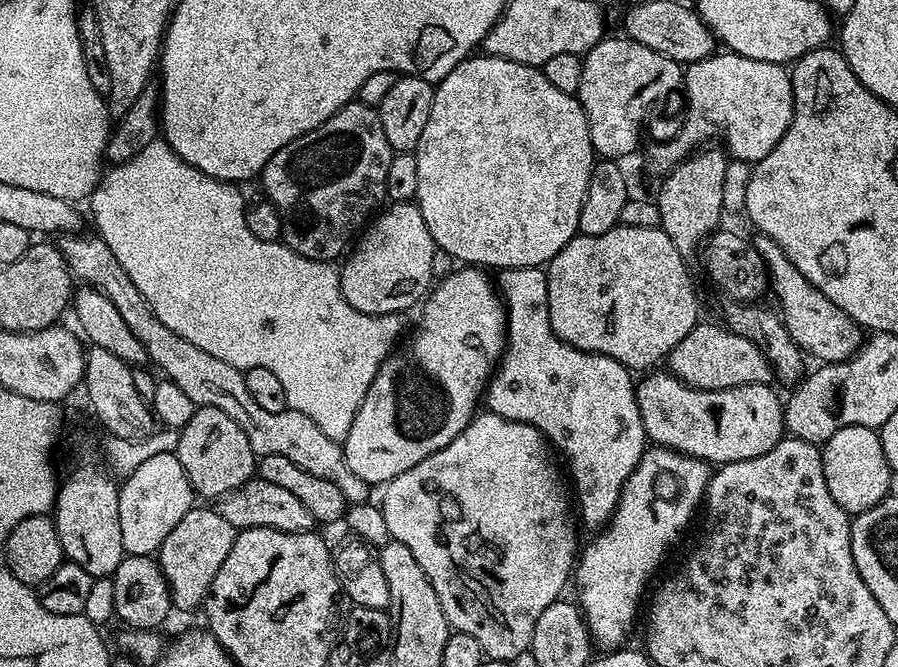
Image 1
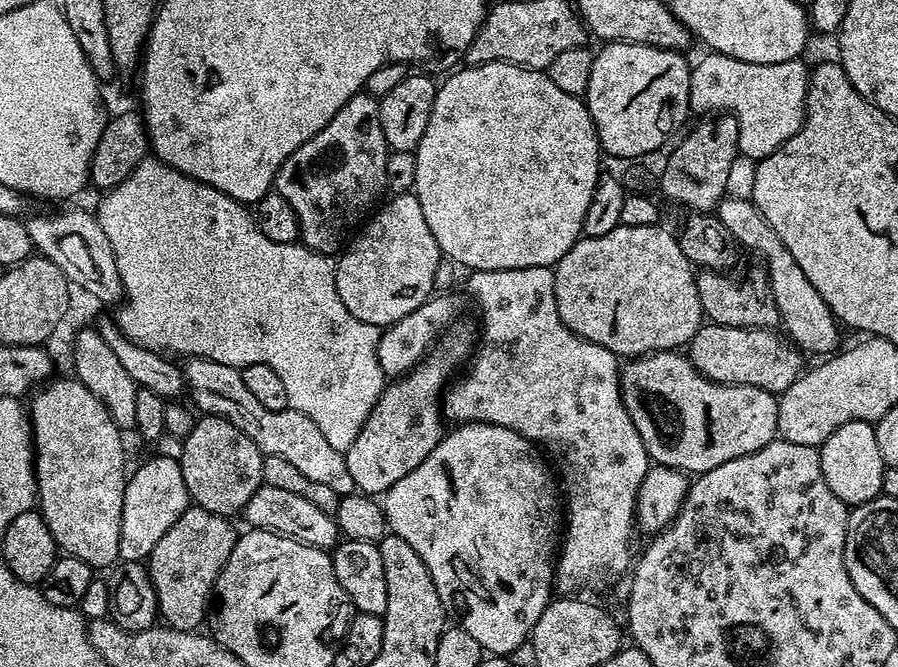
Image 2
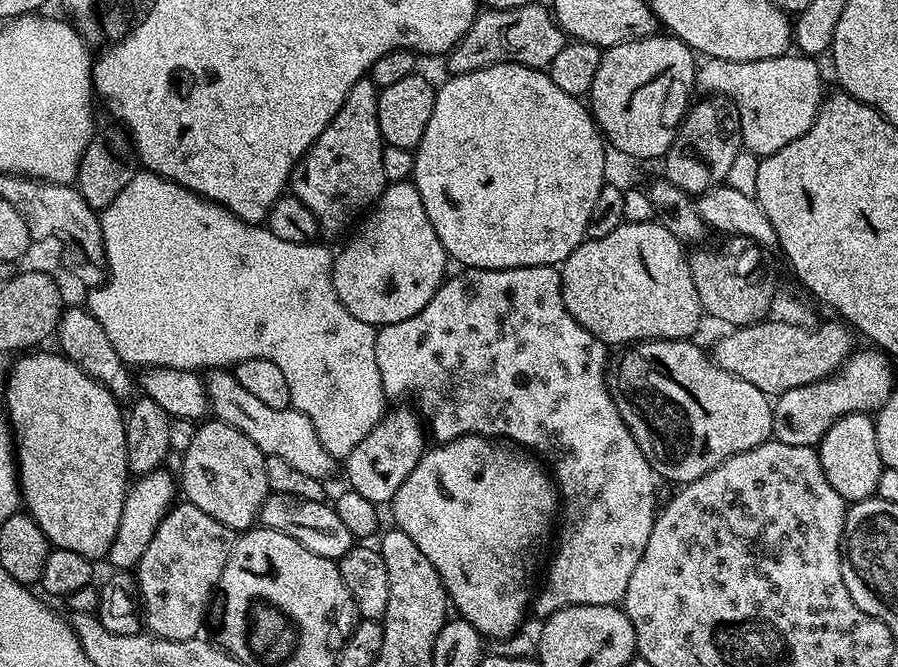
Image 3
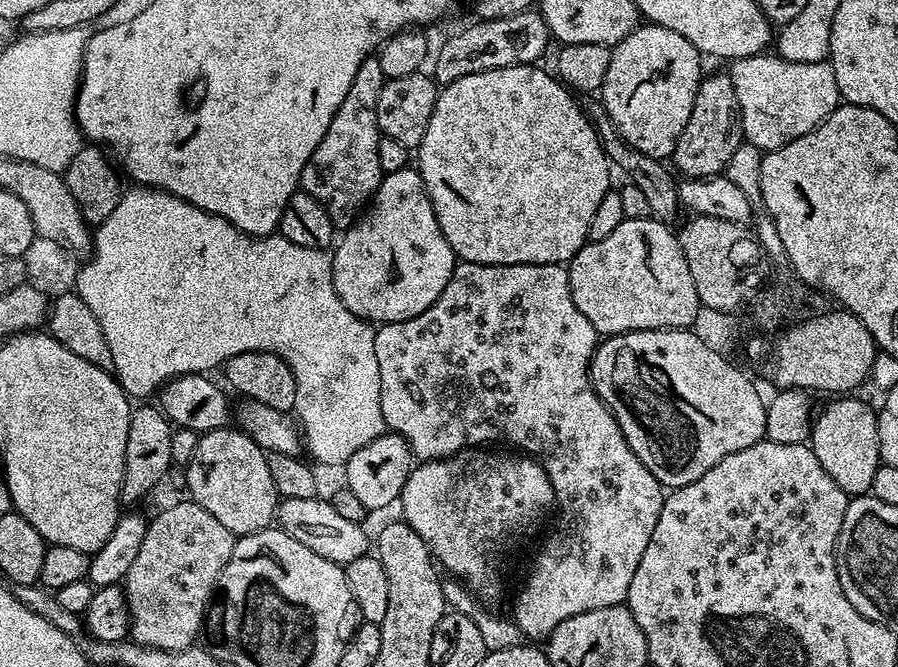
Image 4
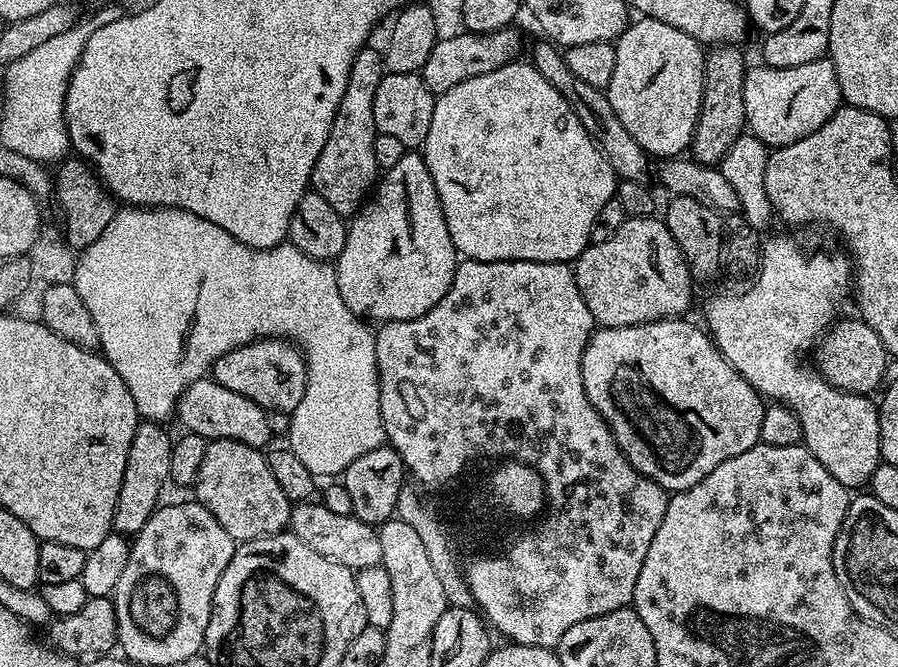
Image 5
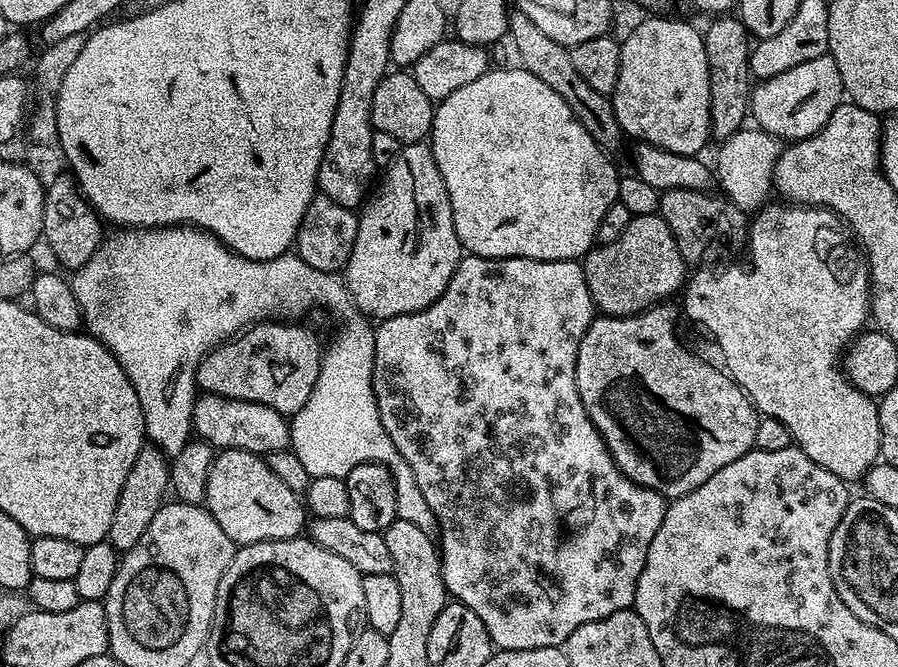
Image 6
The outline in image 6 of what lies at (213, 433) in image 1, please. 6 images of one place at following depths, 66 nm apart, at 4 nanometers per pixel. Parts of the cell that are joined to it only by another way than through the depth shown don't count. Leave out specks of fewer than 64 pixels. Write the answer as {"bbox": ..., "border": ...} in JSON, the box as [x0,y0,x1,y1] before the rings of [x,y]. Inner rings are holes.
{"bbox":[204,448,306,546],"border":[[[225,448],[217,451],[212,458],[210,466],[210,478],[206,478],[206,494],[204,504],[208,512],[226,530],[226,538],[230,538],[237,546],[245,544],[257,544],[267,540],[295,540],[305,531],[306,505],[301,493],[290,490],[282,478],[277,478],[274,470],[270,470],[267,459],[263,456],[256,456],[246,450],[234,450]]]}

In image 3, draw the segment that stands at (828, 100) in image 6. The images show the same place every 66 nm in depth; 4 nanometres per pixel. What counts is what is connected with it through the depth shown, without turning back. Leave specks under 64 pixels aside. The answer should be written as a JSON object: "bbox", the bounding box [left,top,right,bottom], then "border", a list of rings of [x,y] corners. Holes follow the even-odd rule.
{"bbox":[696,55,826,158],"border":[[[792,55],[765,60],[708,58],[696,70],[696,88],[702,90],[701,93],[727,96],[735,102],[744,127],[744,148],[761,158],[802,138],[816,120],[826,96],[824,76],[816,65],[819,63],[810,56]]]}

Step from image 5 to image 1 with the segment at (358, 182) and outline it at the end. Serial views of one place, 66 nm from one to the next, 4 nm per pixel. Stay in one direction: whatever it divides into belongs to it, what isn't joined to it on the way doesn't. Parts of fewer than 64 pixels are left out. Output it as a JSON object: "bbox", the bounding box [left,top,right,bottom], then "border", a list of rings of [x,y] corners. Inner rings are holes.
{"bbox":[262,102,393,261],"border":[[[359,102],[347,104],[345,108],[335,112],[329,120],[322,122],[322,126],[282,146],[282,150],[278,150],[274,158],[266,162],[262,181],[264,180],[263,195],[280,211],[283,243],[311,260],[339,261],[353,243],[357,233],[385,203],[388,194],[386,170],[390,170],[393,155],[392,147],[386,142],[386,134],[382,134],[379,111],[375,107]]]}

